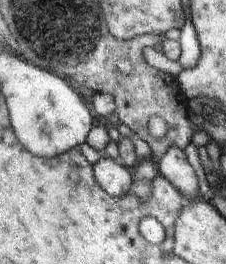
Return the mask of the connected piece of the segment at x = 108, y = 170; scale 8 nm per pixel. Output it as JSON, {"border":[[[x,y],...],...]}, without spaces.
{"border":[[[105,155],[94,164],[94,174],[97,182],[114,198],[128,194],[134,183],[133,176],[120,161]]]}

